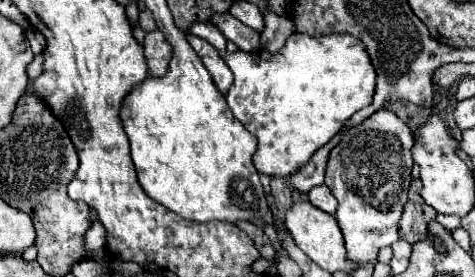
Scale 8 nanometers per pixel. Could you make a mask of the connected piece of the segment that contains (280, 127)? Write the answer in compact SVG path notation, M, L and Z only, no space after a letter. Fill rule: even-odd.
M296 32L276 54L266 48L260 48L258 52L238 50L234 54L226 54L224 60L234 72L234 84L226 94L228 106L232 114L258 138L252 164L268 178L288 178L296 174L318 148L326 146L340 132L354 112L372 102L376 88L376 72L366 56L366 46L358 38L346 34L306 36Z

